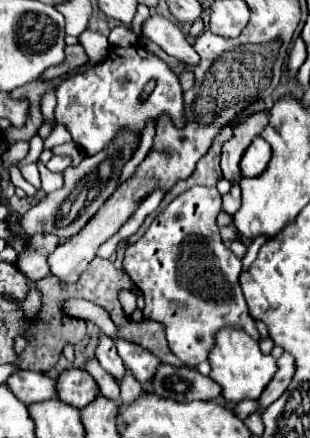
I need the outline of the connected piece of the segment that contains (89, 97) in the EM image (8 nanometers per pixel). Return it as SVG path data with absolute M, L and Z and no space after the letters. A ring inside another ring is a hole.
M130 45L130 47L110 47L108 57L94 65L92 69L84 71L84 73L76 74L74 79L64 81L58 89L56 89L56 97L58 97L58 105L56 105L56 121L66 123L74 143L86 153L86 155L96 155L100 151L104 151L118 135L122 135L122 131L130 131L132 135L140 137L146 129L146 121L148 119L160 119L162 115L168 115L170 121L182 129L186 125L186 117L184 117L184 95L178 83L178 77L168 69L168 65L152 51L148 51L142 45ZM151 79L156 79L158 85L154 89L154 93L150 95L150 99L146 103L138 103L138 95L140 89Z

